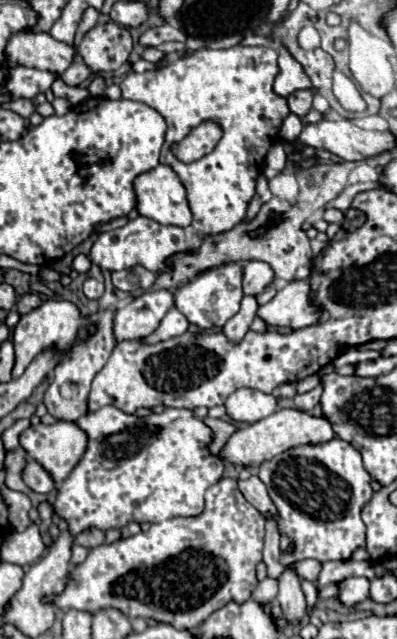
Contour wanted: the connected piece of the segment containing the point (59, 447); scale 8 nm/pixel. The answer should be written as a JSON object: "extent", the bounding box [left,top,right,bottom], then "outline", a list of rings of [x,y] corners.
{"extent":[20,421,88,485],"outline":[[[56,421],[52,425],[38,423],[38,425],[30,425],[26,431],[20,433],[20,445],[60,485],[70,475],[70,471],[76,467],[76,463],[82,459],[82,455],[86,451],[86,445],[88,445],[88,437],[86,437],[86,433],[76,423],[68,423],[68,421]]]}

